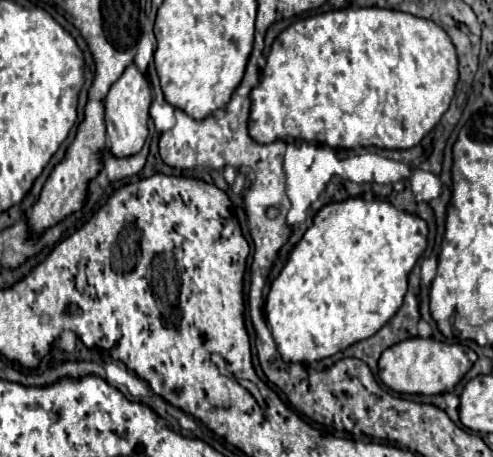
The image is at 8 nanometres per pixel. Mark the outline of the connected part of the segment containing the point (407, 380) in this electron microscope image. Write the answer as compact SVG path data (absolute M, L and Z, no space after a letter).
M410 337L392 347L388 347L380 361L380 379L384 385L398 393L420 393L420 395L440 395L450 393L458 385L458 381L468 373L474 365L476 353L460 343L442 343L434 339Z

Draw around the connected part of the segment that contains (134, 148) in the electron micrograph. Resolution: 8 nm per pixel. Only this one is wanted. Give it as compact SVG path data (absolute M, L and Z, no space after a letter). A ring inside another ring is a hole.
M130 65L124 75L112 85L106 97L106 127L108 127L108 149L114 157L124 159L136 155L148 137L148 109L152 103L148 77L142 75L136 65Z

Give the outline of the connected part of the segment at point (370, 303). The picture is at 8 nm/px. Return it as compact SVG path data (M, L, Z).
M346 199L326 205L290 253L288 263L268 293L266 321L282 359L290 363L320 361L382 329L402 305L408 289L408 273L426 249L426 235L428 227L420 217L398 211L386 201Z

